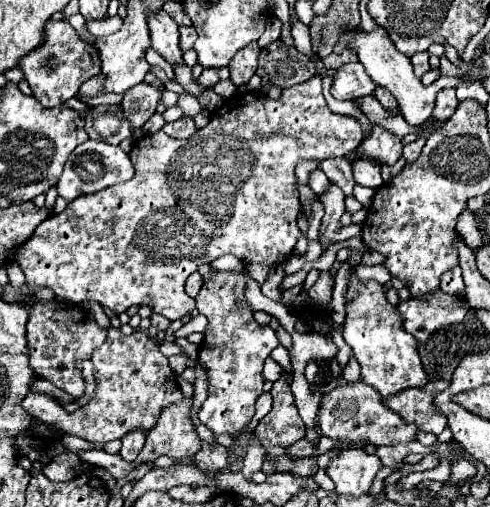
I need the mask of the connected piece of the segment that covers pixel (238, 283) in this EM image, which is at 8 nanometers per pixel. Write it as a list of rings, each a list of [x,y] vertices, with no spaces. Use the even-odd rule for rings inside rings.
[[[219,272],[211,276],[197,294],[197,310],[209,318],[199,362],[209,372],[209,396],[199,410],[199,420],[209,430],[229,430],[215,434],[239,436],[255,414],[255,400],[263,392],[265,378],[261,376],[263,362],[279,344],[269,326],[259,326],[251,316],[251,308],[243,296],[245,276]],[[239,300],[239,304],[237,304]]]

